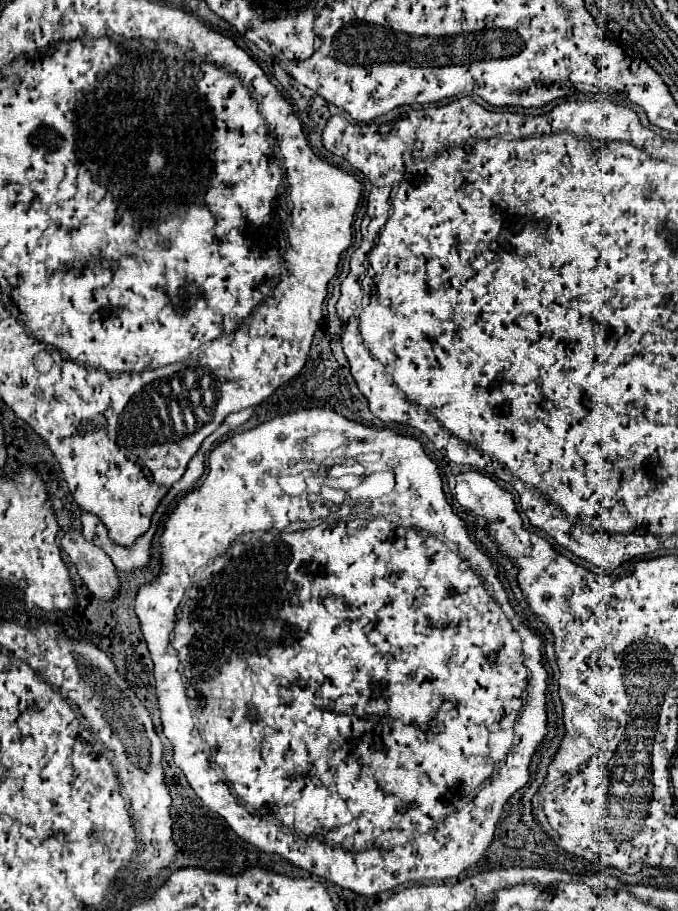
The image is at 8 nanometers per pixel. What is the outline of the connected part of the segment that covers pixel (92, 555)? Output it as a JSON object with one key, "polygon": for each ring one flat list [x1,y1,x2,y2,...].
{"polygon":[[68,530,60,540,62,550,68,554,70,562,76,566,78,576,84,580,88,590,96,598,110,600,118,594,118,576,112,560,104,550,88,544,80,530]]}

